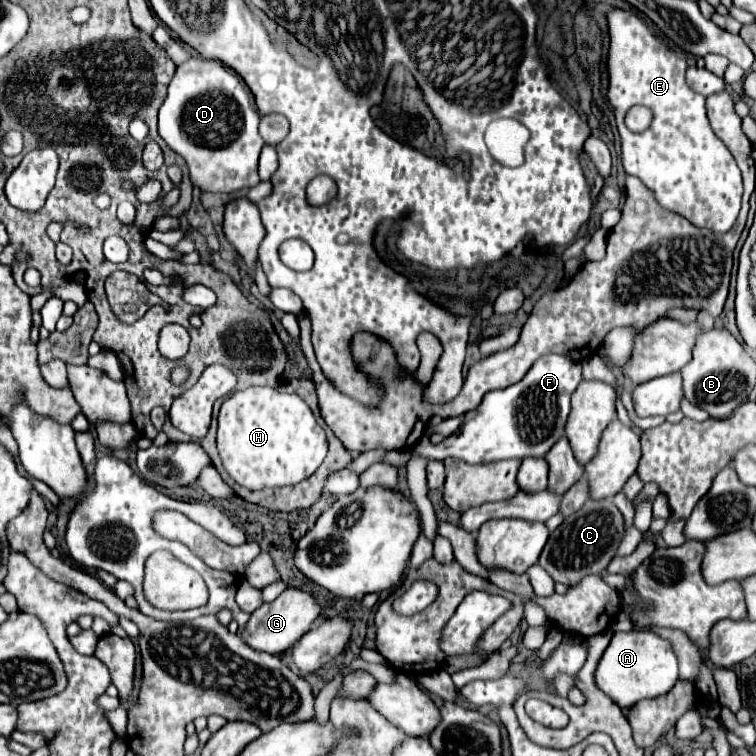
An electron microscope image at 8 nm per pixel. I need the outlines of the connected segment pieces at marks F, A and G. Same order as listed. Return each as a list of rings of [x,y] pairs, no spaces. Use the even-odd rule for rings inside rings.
[[[545,355],[519,383],[507,389],[489,391],[477,409],[465,413],[463,425],[457,433],[445,437],[439,445],[431,445],[429,437],[421,437],[415,449],[427,459],[443,461],[455,457],[471,465],[501,459],[543,457],[565,435],[569,399],[581,379],[581,363],[563,355]],[[517,415],[525,415],[521,417],[521,425]]]
[[[633,629],[627,633],[615,632],[599,665],[595,669],[595,685],[613,699],[623,711],[641,699],[653,699],[665,695],[679,679],[677,657],[671,643],[651,629]]]
[[[285,589],[275,601],[271,603],[263,603],[255,613],[251,613],[251,619],[245,627],[245,631],[241,633],[243,641],[259,651],[265,653],[283,653],[289,647],[295,645],[295,641],[299,641],[303,637],[303,633],[307,633],[311,629],[311,625],[315,623],[315,619],[321,615],[321,607],[317,603],[317,599],[301,589]]]

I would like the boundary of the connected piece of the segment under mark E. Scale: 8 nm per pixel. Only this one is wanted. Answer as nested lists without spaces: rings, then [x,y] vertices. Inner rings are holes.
[[[613,9],[607,13],[609,23],[609,55],[607,55],[607,71],[609,71],[609,89],[607,100],[617,119],[617,129],[621,135],[623,157],[627,157],[629,173],[643,181],[649,187],[659,205],[683,215],[697,227],[707,227],[711,231],[723,233],[733,227],[741,209],[741,195],[743,195],[743,181],[741,171],[727,151],[725,143],[717,139],[717,135],[709,127],[709,119],[705,115],[705,97],[691,91],[685,83],[687,61],[681,53],[667,49],[654,32],[645,24],[644,20],[635,12]],[[645,105],[653,111],[653,121],[643,133],[633,133],[625,127],[623,119],[629,107]]]

